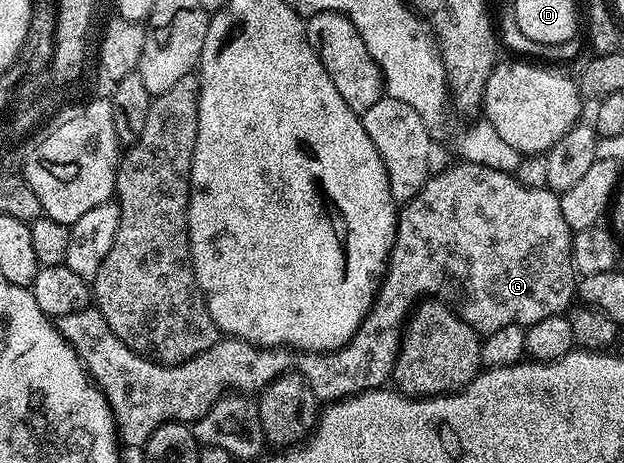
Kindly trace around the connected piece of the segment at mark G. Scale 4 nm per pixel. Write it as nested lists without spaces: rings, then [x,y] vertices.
[[[462,160],[456,161],[456,163],[456,166],[451,166],[448,170],[441,171],[440,174],[439,171],[432,173],[425,184],[425,188],[421,192],[417,192],[417,196],[413,196],[413,200],[402,203],[401,209],[399,210],[399,223],[395,229],[395,243],[391,249],[390,256],[387,257],[387,272],[383,276],[383,281],[379,284],[379,290],[375,293],[375,303],[371,305],[371,310],[365,316],[365,320],[361,320],[361,324],[357,328],[355,335],[340,350],[329,350],[325,354],[309,354],[306,352],[298,354],[290,348],[255,346],[253,343],[246,342],[240,338],[223,336],[213,344],[213,348],[201,352],[197,357],[189,359],[188,362],[182,362],[176,366],[162,366],[160,362],[154,362],[153,359],[141,356],[136,350],[128,348],[115,335],[113,328],[109,328],[109,324],[105,324],[105,316],[101,316],[101,312],[95,309],[94,305],[87,306],[83,310],[78,310],[72,314],[67,314],[64,318],[58,319],[57,325],[61,336],[75,349],[77,356],[83,361],[83,367],[90,374],[92,382],[107,395],[107,400],[111,403],[111,408],[115,412],[115,421],[122,445],[124,447],[146,447],[149,436],[153,436],[153,432],[157,428],[161,428],[161,424],[165,424],[166,422],[194,424],[201,416],[205,416],[205,412],[209,412],[209,408],[213,408],[213,404],[218,398],[222,398],[224,394],[228,392],[261,392],[269,384],[273,384],[273,380],[277,380],[283,374],[290,374],[292,372],[301,375],[306,380],[309,388],[315,391],[316,399],[323,404],[342,402],[345,398],[354,398],[355,395],[363,394],[367,390],[377,390],[386,387],[389,379],[395,372],[395,361],[399,355],[399,343],[403,341],[404,325],[417,303],[420,300],[426,299],[428,296],[437,296],[438,301],[446,302],[455,311],[456,316],[461,320],[465,320],[465,324],[469,324],[483,336],[497,332],[497,328],[505,328],[506,326],[521,326],[526,328],[554,314],[563,314],[572,305],[573,299],[576,297],[577,275],[575,273],[575,265],[571,259],[573,232],[569,228],[569,224],[565,224],[565,216],[561,216],[559,194],[548,188],[525,187],[518,182],[514,173],[506,174],[497,168],[485,168],[481,164],[473,164],[472,162],[464,162]]]

